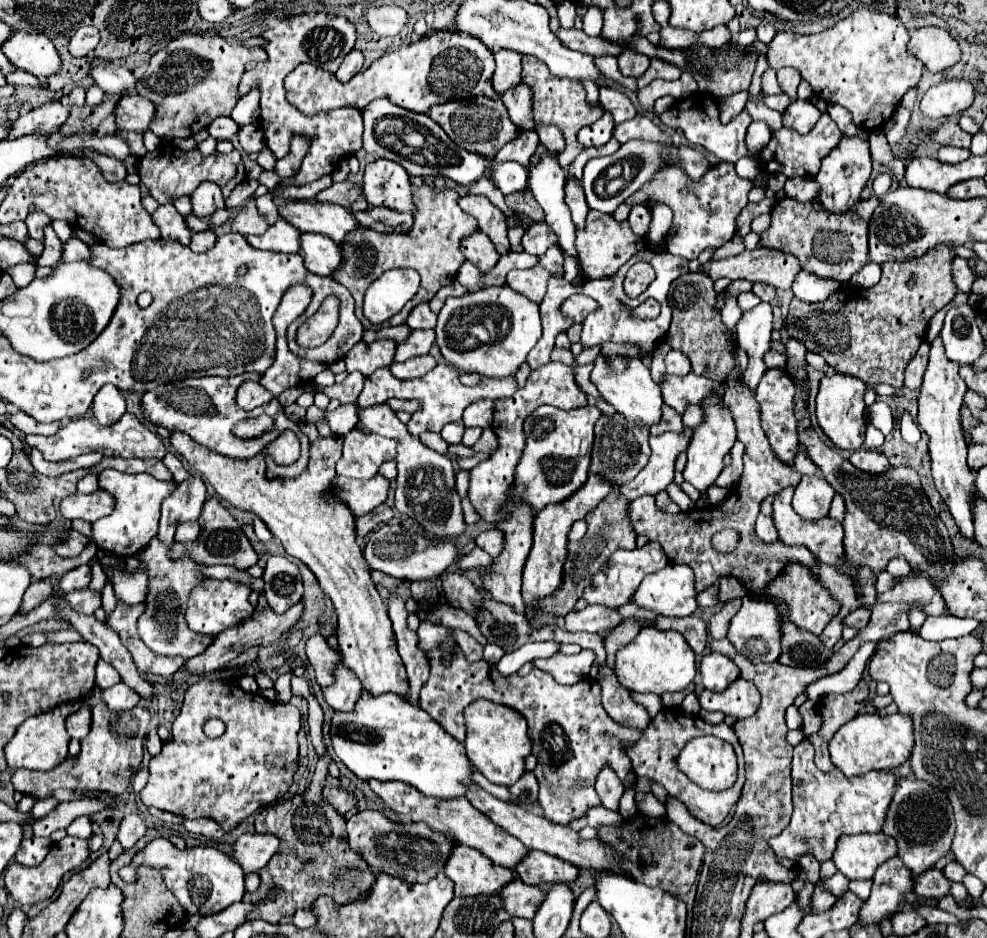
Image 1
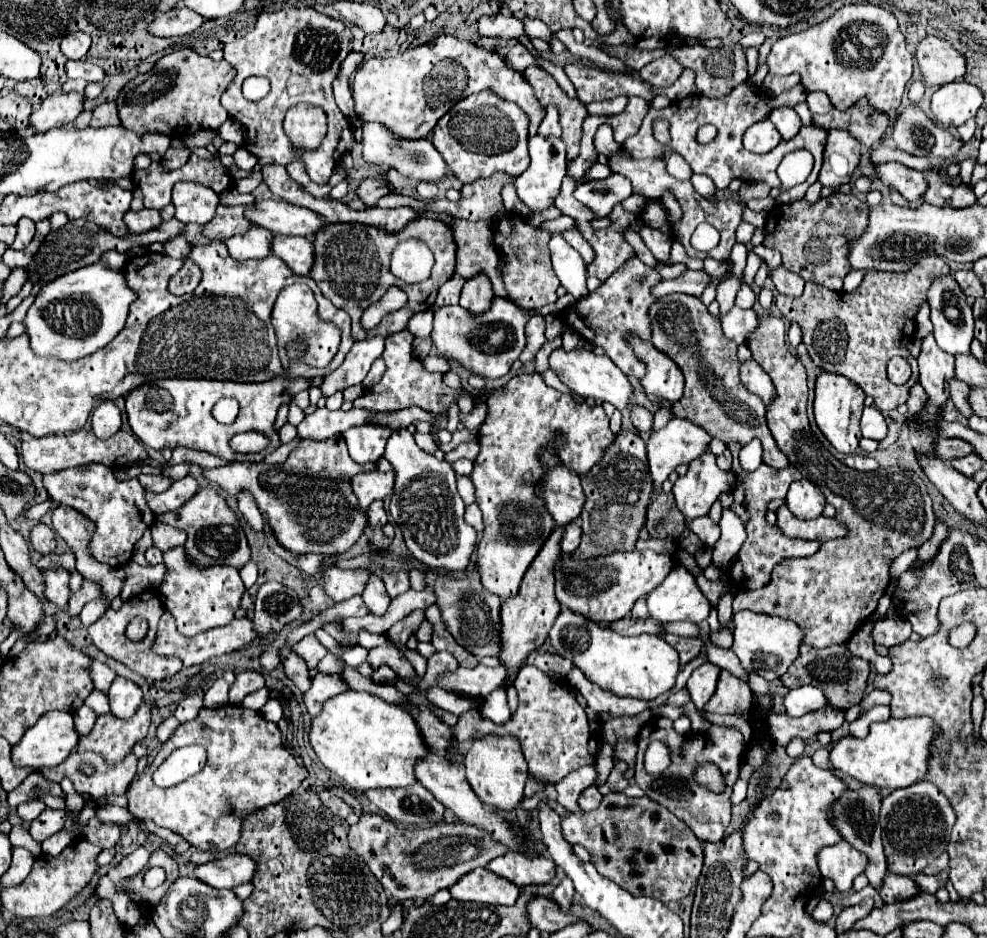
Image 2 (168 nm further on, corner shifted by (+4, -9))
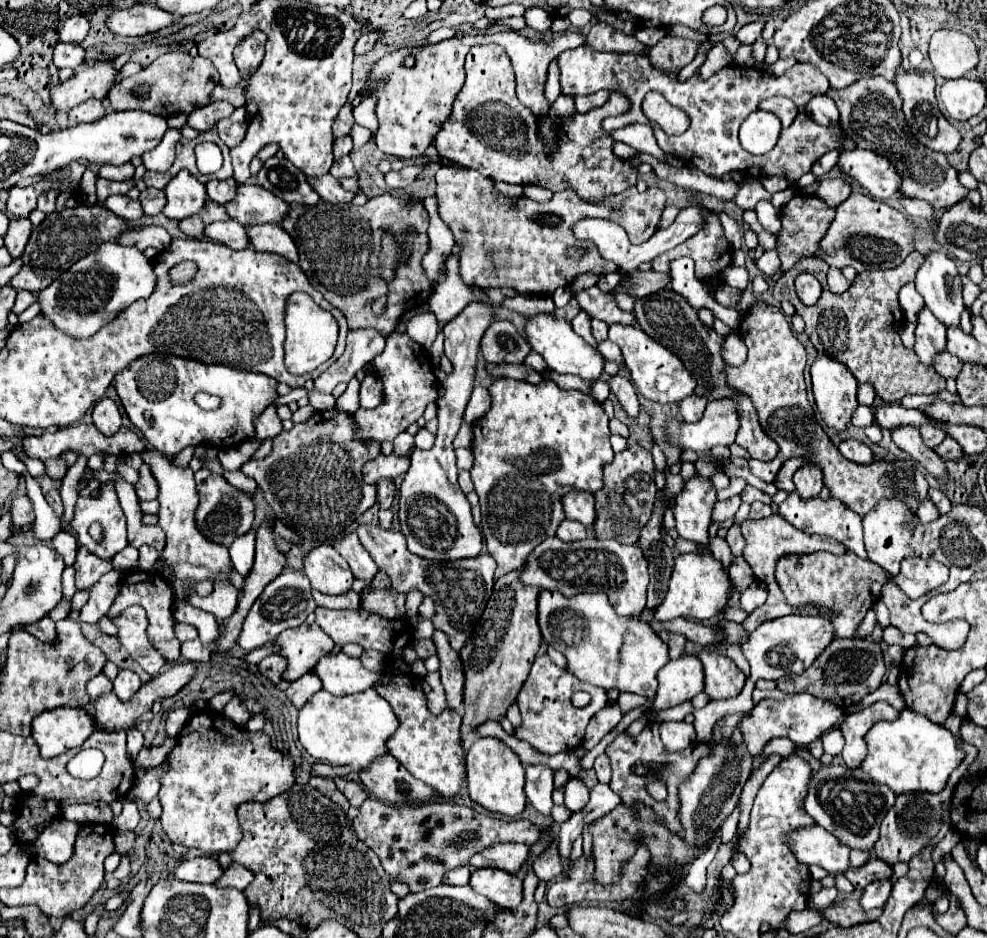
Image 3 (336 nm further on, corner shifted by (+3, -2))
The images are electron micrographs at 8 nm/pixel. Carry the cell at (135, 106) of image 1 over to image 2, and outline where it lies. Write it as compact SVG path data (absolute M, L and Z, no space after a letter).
M107 101L103 105L97 105L93 109L93 119L89 123L91 127L107 127L107 125L121 125L115 101Z

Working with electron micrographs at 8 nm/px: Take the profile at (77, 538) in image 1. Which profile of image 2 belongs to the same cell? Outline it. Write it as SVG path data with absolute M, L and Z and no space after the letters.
M39 523L31 529L31 539L29 539L31 547L35 551L39 551L41 555L49 555L55 549L55 533L53 529L49 529L47 525Z

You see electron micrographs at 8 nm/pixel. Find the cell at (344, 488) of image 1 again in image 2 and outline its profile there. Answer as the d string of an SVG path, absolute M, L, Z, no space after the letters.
M371 471L371 473L361 473L351 479L351 487L355 495L359 497L359 505L365 511L375 499L385 499L393 491L395 483L395 473L381 473L381 471Z

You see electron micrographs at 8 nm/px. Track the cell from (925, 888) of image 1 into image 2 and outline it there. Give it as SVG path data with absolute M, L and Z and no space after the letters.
M887 873L887 879L883 879L883 887L879 889L879 895L885 903L897 903L915 897L919 893L919 887L911 877L901 877L901 875L891 875Z

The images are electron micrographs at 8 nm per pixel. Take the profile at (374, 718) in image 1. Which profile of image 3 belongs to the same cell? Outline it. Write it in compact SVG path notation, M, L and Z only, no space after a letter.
M374 688L348 696L334 696L320 690L298 714L298 740L318 762L332 766L356 766L358 770L364 770L380 756L388 754L386 740L398 726L400 722L394 710Z

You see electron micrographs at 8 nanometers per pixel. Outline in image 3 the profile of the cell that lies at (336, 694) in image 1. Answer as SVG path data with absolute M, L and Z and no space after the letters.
M308 672L304 674L302 678L294 680L290 684L290 688L286 690L286 696L294 702L296 708L304 708L304 704L318 692L322 690L322 680L314 674L314 672Z

